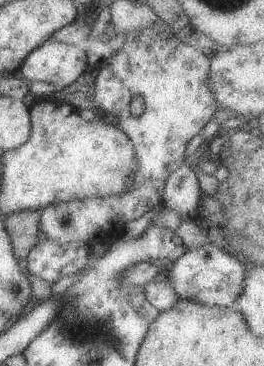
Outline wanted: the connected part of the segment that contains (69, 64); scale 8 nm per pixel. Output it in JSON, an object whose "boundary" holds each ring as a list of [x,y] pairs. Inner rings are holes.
{"boundary":[[[48,39],[27,54],[17,74],[29,83],[46,82],[61,89],[87,71],[86,59],[85,50],[78,45]]]}

